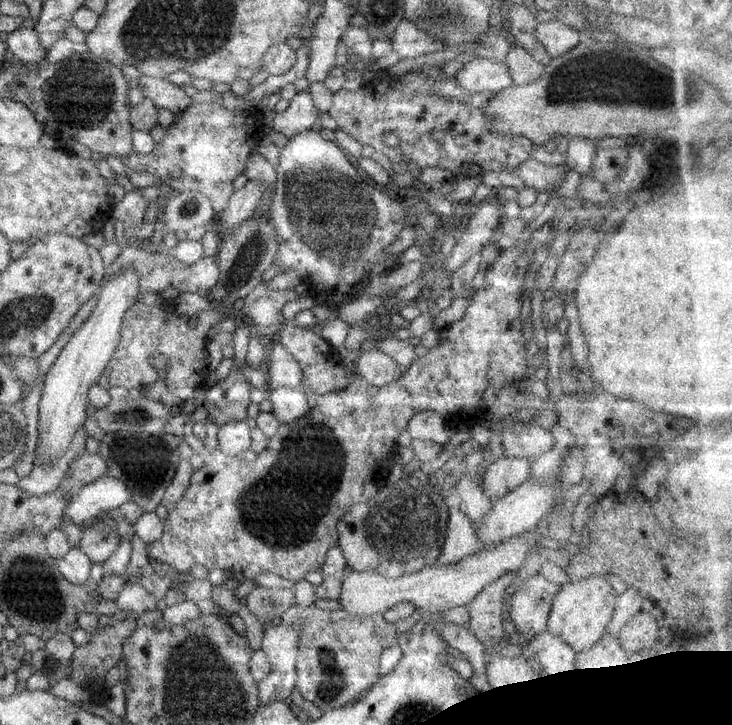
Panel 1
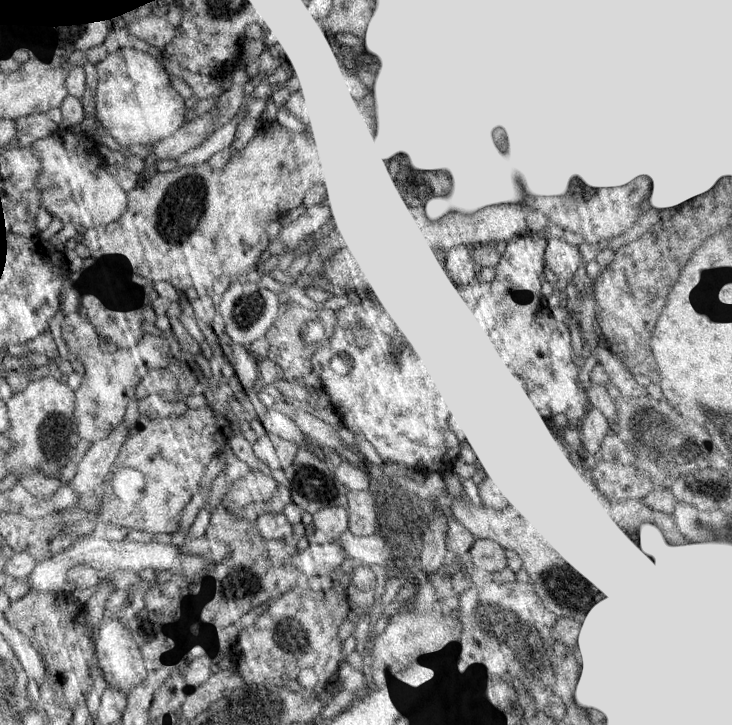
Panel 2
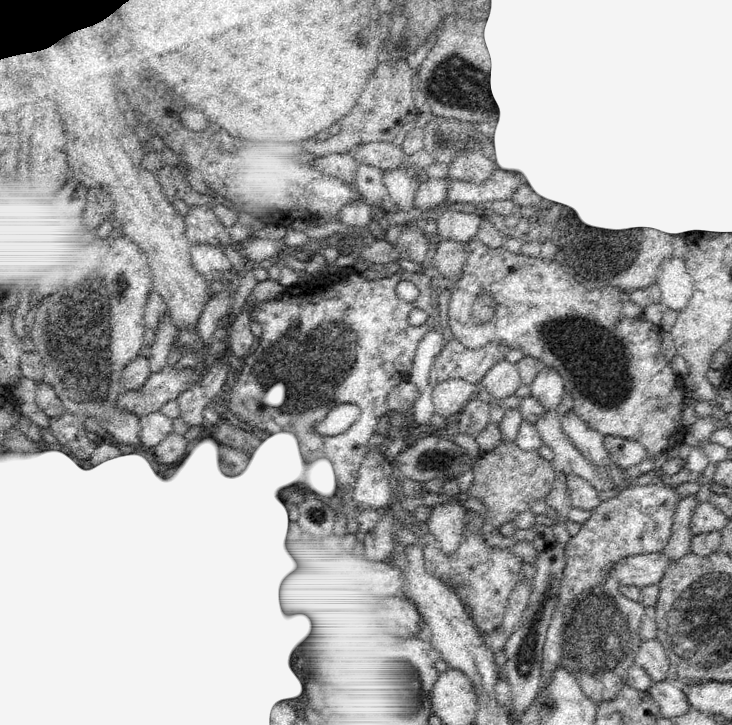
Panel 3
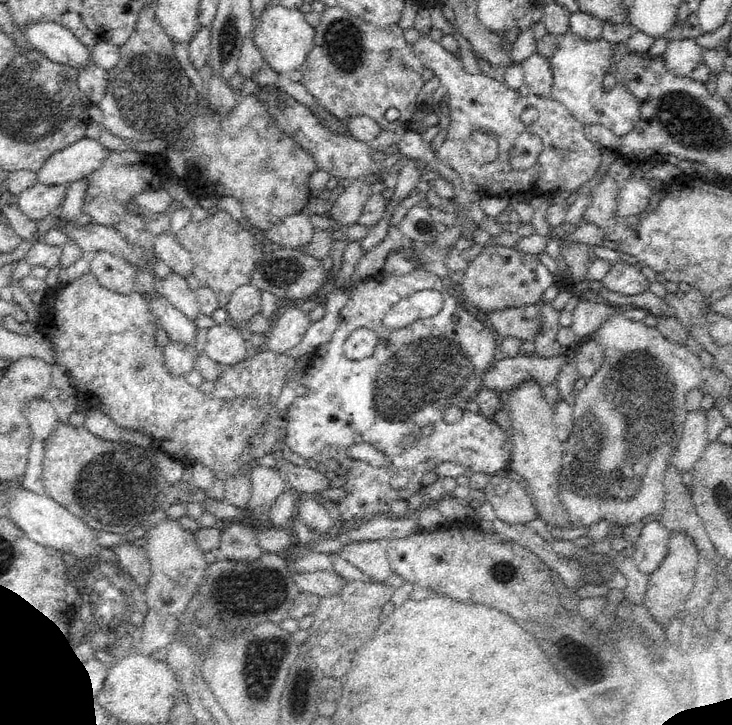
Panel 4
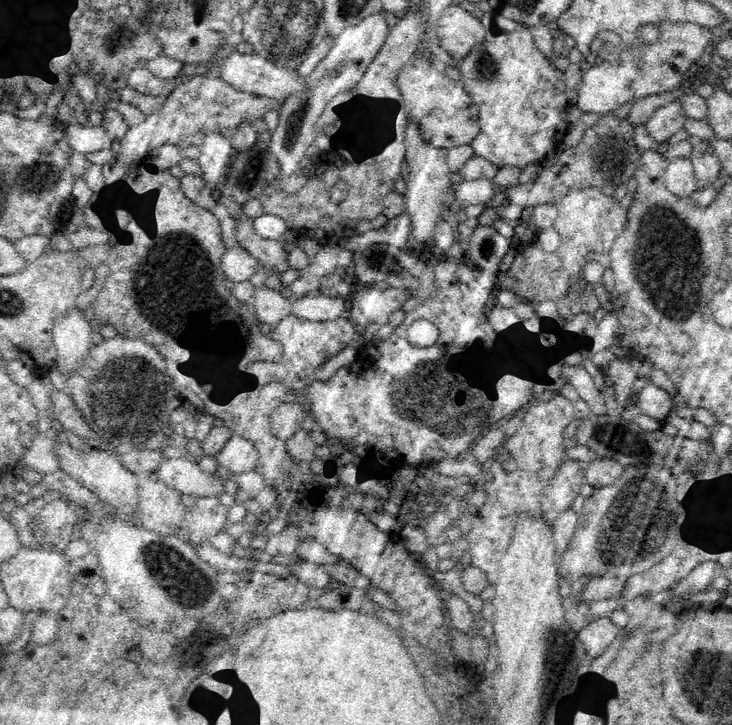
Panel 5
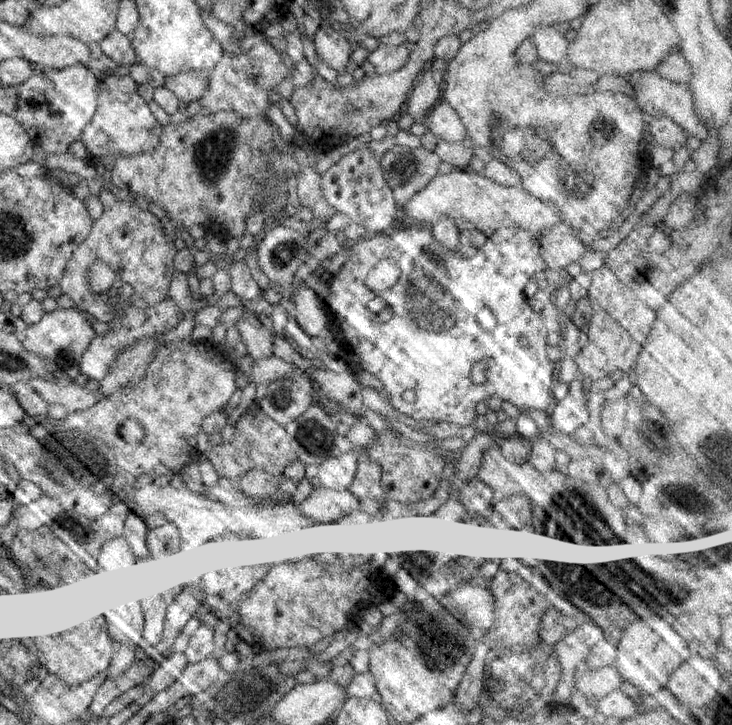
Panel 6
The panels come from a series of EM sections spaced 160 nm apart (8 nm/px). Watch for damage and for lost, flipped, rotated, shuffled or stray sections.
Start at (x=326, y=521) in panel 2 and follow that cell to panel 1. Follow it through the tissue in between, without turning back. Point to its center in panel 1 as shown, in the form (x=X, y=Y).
(x=289, y=406)

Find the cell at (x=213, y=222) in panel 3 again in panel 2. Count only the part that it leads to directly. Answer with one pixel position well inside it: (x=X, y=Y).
(x=562, y=260)

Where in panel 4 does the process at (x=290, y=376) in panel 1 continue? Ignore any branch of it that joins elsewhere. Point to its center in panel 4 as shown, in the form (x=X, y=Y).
(x=286, y=333)

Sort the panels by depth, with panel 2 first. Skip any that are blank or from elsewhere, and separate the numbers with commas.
2, 6, 4, 3, 5, 1

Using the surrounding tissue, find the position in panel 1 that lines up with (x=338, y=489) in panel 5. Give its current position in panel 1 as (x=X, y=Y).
(x=451, y=318)

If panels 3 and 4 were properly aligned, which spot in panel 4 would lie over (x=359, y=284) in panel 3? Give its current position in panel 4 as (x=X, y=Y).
(x=369, y=456)

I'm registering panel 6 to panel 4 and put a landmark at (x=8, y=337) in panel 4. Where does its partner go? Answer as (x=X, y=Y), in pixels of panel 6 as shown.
(x=273, y=691)

